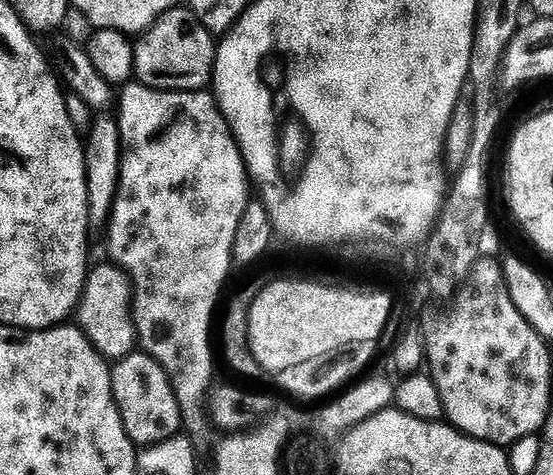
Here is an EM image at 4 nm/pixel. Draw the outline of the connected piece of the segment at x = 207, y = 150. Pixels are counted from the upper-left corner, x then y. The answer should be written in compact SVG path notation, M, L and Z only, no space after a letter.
M127 83L121 86L120 96L116 101L116 110L118 109L118 118L116 118L116 124L118 126L119 133L122 134L122 166L118 172L118 190L114 196L114 206L110 212L110 219L108 222L108 230L110 229L110 253L115 264L122 266L126 270L126 273L130 277L130 284L132 286L132 304L134 307L134 332L136 334L136 341L139 346L145 352L149 353L154 358L156 363L160 363L160 367L168 375L168 379L172 383L174 388L174 394L176 395L176 403L180 407L180 415L182 416L182 429L185 436L189 437L191 442L199 443L198 441L206 441L212 434L212 422L208 412L208 394L211 392L212 384L210 380L214 377L214 357L216 361L216 353L210 350L210 320L214 317L214 308L218 305L218 296L222 293L222 284L226 281L226 272L232 268L231 260L231 239L234 239L239 233L240 226L243 224L244 218L247 212L247 206L251 204L252 198L250 198L250 185L252 186L252 178L246 171L246 161L242 158L242 153L238 149L238 142L234 140L234 134L230 131L230 125L222 116L222 111L218 107L217 100L210 91L171 91L168 89L149 89L148 86L141 83Z

